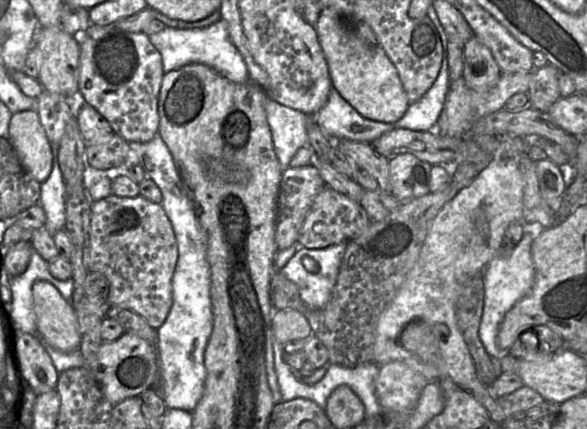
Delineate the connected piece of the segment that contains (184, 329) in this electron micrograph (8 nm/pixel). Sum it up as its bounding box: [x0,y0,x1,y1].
[128,132,213,412]

